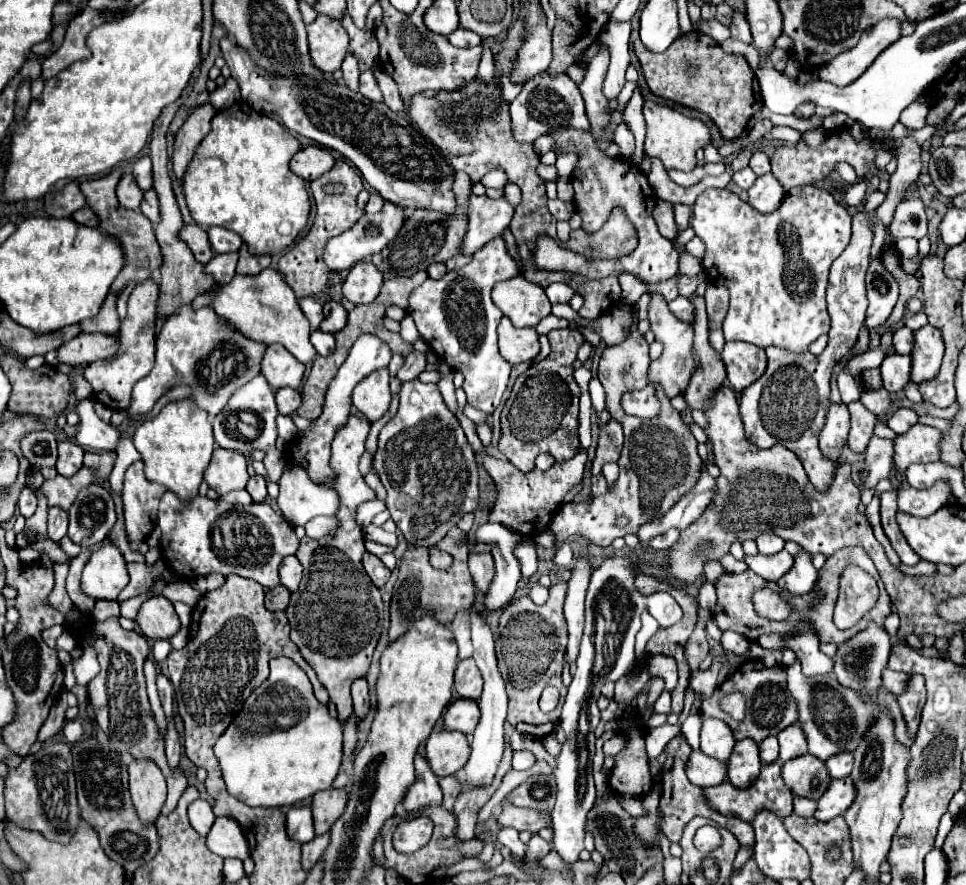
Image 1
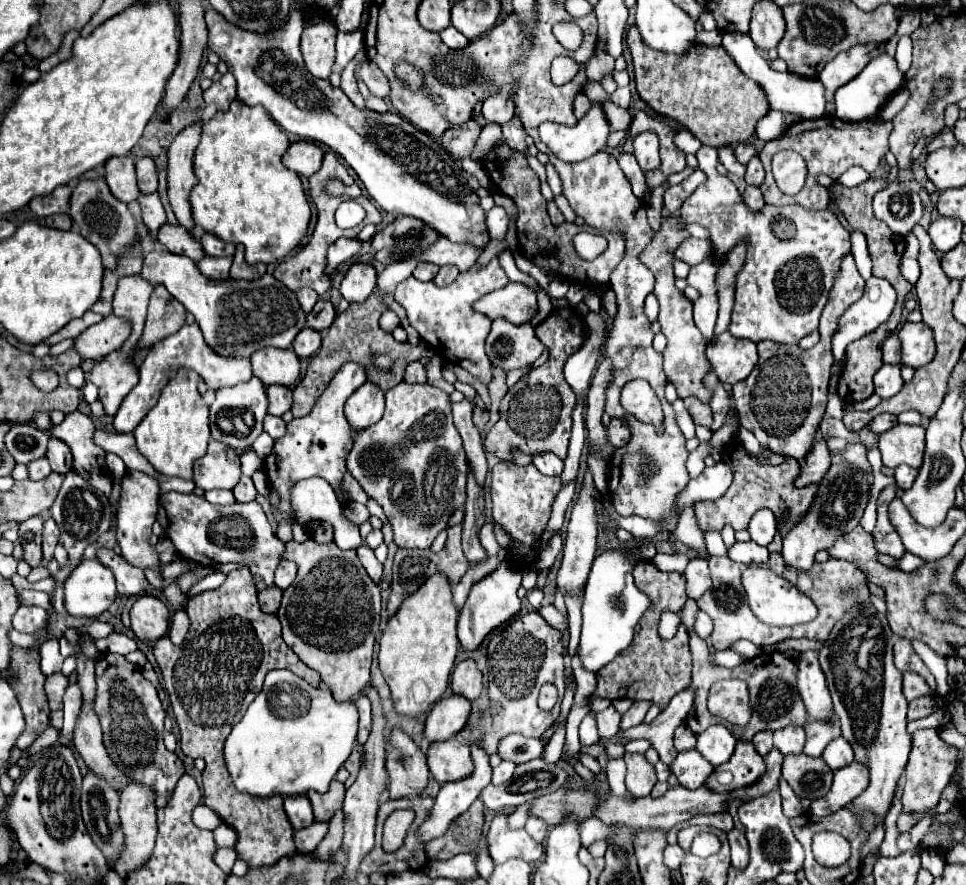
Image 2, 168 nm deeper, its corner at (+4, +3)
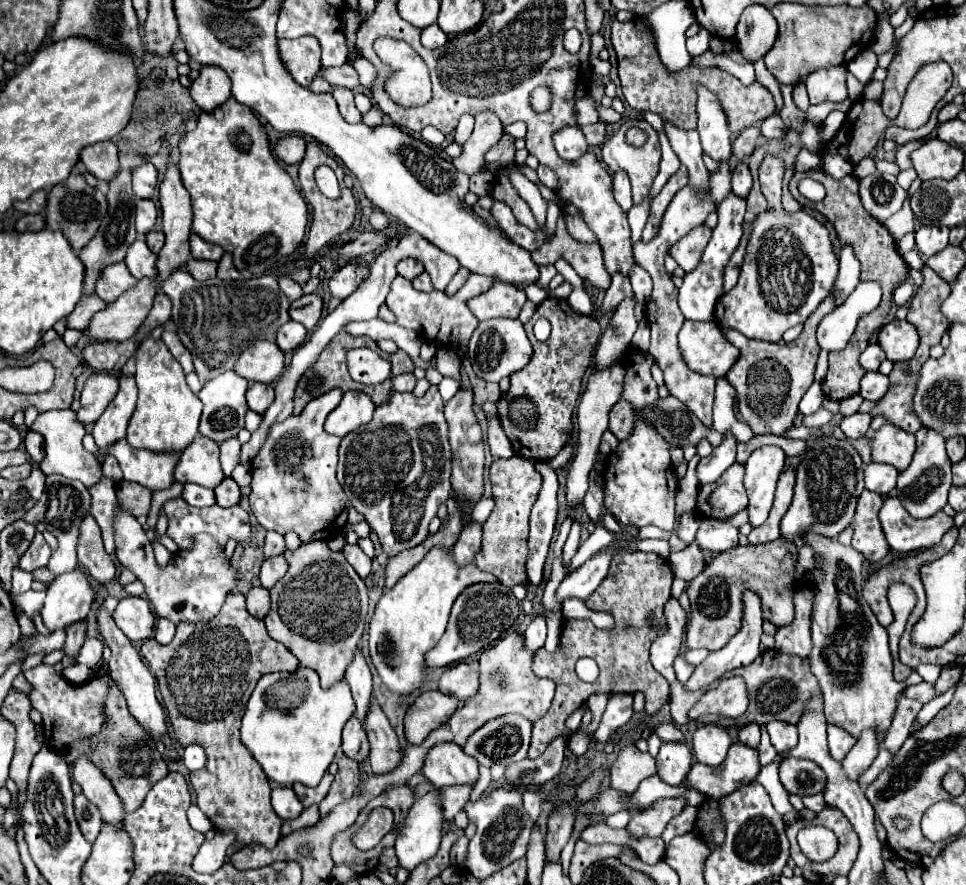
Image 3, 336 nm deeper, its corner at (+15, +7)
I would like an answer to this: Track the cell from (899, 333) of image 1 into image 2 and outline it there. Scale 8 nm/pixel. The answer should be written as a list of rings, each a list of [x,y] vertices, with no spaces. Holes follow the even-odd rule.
[[[895,333],[885,339],[881,351],[883,351],[883,363],[889,363],[889,365],[901,363],[901,343],[899,343],[899,337]]]

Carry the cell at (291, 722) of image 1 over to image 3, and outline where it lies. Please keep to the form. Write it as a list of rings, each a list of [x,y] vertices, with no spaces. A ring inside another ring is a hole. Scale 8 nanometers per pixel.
[[[298,667],[294,673],[266,673],[252,697],[246,703],[246,711],[240,727],[240,741],[252,753],[252,757],[262,765],[266,777],[278,785],[292,787],[294,783],[302,783],[306,787],[316,787],[332,763],[336,751],[342,741],[342,727],[354,713],[354,699],[348,691],[348,683],[338,683],[336,687],[322,689],[316,671],[308,667]]]

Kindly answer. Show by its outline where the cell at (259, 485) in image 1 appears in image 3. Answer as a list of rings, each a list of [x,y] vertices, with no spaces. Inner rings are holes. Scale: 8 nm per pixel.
[[[226,477],[214,489],[214,493],[216,493],[216,503],[220,507],[232,507],[232,505],[238,505],[238,501],[240,501],[240,487],[232,477]]]

